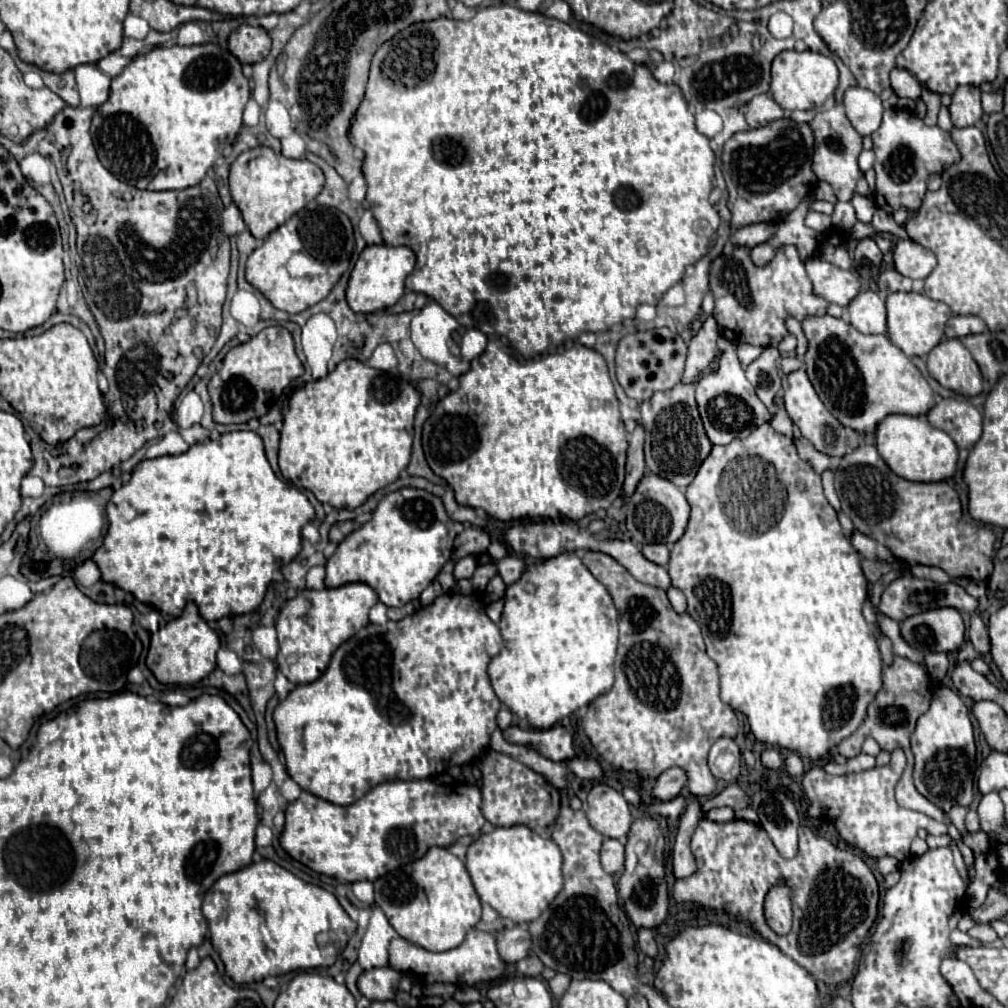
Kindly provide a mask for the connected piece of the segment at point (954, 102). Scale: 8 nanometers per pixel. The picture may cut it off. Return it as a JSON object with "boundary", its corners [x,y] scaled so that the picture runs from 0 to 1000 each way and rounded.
{"boundary":[[[955,84],[945,92],[941,112],[947,126],[961,126],[973,118],[975,108],[973,108],[971,96],[973,96],[973,90],[971,86],[965,86],[965,84]]]}

